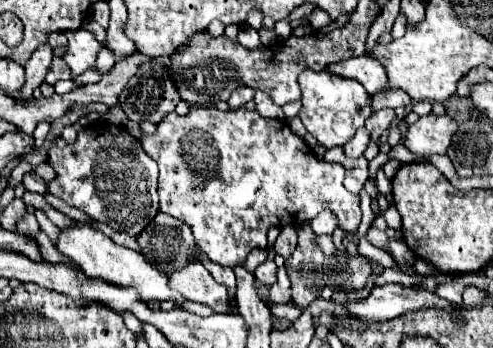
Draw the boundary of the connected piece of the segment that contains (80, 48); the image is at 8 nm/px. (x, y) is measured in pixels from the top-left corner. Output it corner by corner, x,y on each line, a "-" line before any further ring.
83,28
67,30
65,36
69,40
69,50
65,54
65,62
69,64
69,68
73,72
71,74
71,80
73,80
75,76
83,74
85,70
89,70
95,64
97,54
103,46
99,44
99,40
95,38
93,32
83,30

